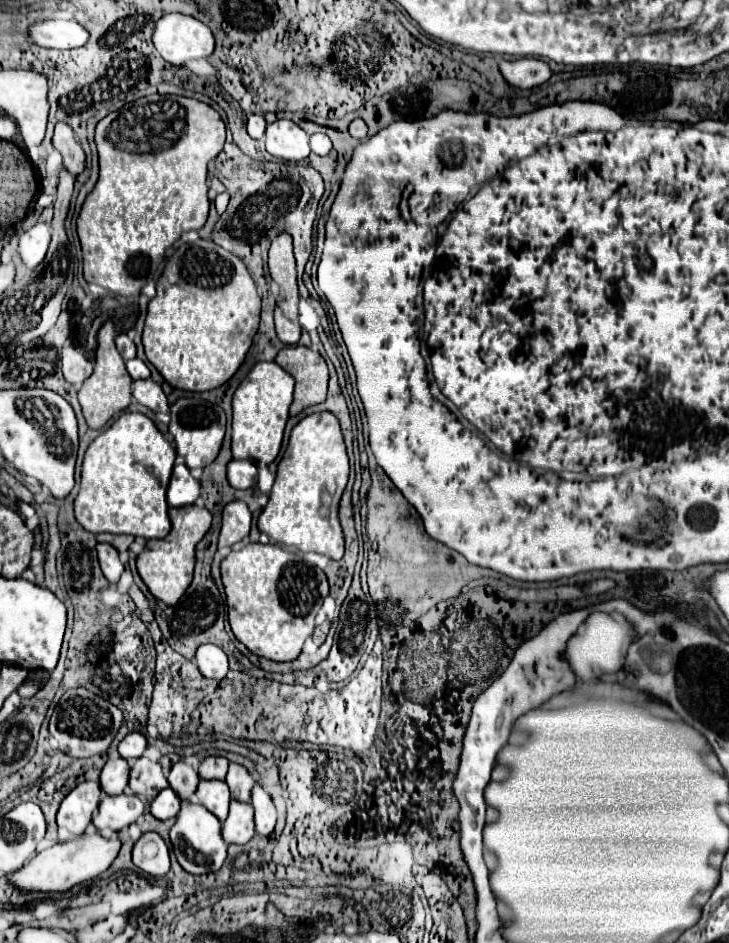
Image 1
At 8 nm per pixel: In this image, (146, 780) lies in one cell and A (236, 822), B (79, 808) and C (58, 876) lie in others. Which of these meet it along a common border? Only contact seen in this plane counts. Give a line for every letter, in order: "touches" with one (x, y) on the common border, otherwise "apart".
A: apart
B: apart
C: apart

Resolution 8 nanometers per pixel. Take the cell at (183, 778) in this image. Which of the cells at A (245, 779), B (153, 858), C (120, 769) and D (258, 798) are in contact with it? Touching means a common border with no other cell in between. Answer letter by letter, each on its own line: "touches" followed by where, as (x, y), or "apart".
A: apart
B: apart
C: apart
D: apart

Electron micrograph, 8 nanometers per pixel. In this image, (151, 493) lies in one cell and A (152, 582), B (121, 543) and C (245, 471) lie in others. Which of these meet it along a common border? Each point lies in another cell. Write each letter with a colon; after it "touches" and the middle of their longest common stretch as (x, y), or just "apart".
A: touches (170, 523)
B: touches (106, 532)
C: apart

